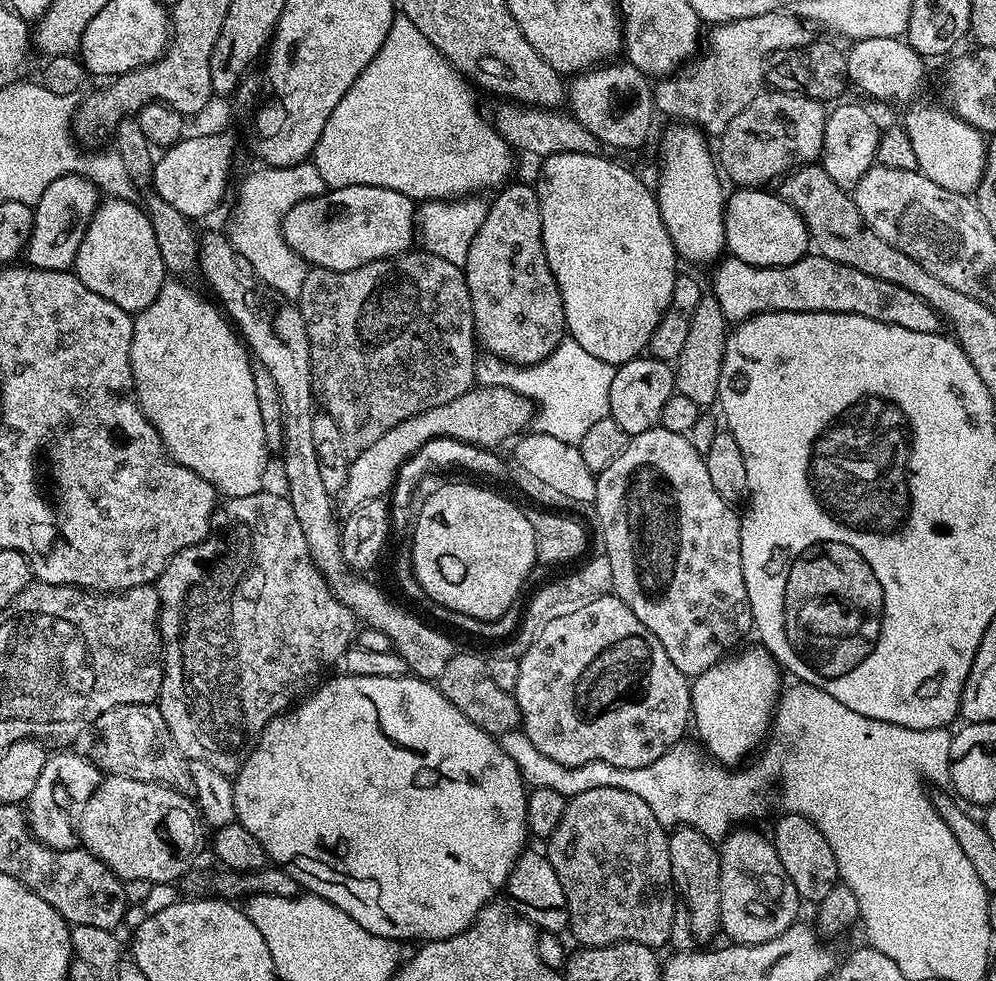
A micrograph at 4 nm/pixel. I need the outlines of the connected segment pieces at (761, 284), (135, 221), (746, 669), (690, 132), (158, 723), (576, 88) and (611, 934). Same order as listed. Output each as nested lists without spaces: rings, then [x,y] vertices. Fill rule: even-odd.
[[[728,254],[712,270],[710,292],[729,322],[749,320],[763,312],[837,312],[862,314],[862,318],[874,318],[890,326],[906,326],[906,330],[919,332],[940,332],[942,328],[940,313],[922,302],[918,294],[894,286],[894,282],[882,282],[882,278],[862,274],[862,270],[854,270],[854,266],[830,262],[825,256],[809,254],[781,268],[759,268]]]
[[[105,199],[82,238],[82,246],[78,246],[74,271],[94,294],[102,294],[114,306],[130,314],[146,310],[166,282],[158,238],[154,238],[154,226],[148,221],[147,211],[132,200]]]
[[[755,647],[725,656],[717,664],[710,666],[710,670],[698,674],[691,681],[694,732],[696,728],[700,735],[699,743],[706,749],[707,755],[724,766],[739,765],[736,763],[743,756],[748,756],[756,747],[761,747],[773,723],[782,691],[780,665],[767,648]]]
[[[672,122],[667,126],[669,128],[660,140],[660,181],[654,184],[654,195],[660,207],[662,222],[681,261],[711,265],[726,252],[725,181],[718,171],[718,160],[713,149],[712,152],[708,149],[709,137],[705,133],[694,124]]]
[[[155,703],[119,704],[113,710],[102,713],[97,720],[95,730],[85,730],[76,737],[74,750],[103,773],[165,785],[178,793],[182,793],[183,796],[193,797],[195,795],[196,787],[190,775],[187,757],[177,750],[177,743],[174,742],[173,735],[170,734],[170,730],[166,726],[166,720],[162,718],[159,705]]]
[[[604,62],[571,77],[566,88],[566,104],[575,116],[605,149],[617,148],[632,152],[648,140],[654,117],[654,84],[647,74],[634,65]]]
[[[602,786],[598,790],[586,790],[586,794],[578,794],[569,799],[566,806],[566,814],[562,814],[562,822],[558,822],[558,830],[546,841],[546,855],[550,866],[554,866],[554,874],[558,874],[558,882],[562,882],[562,890],[566,893],[566,906],[568,907],[568,928],[577,941],[577,945],[585,948],[597,948],[598,946],[610,946],[618,942],[642,942],[642,946],[650,946],[657,950],[663,949],[668,944],[670,930],[674,922],[674,908],[678,901],[674,895],[674,887],[671,876],[670,850],[667,849],[669,833],[663,824],[654,818],[654,810],[630,794],[630,790],[618,790],[614,786]]]

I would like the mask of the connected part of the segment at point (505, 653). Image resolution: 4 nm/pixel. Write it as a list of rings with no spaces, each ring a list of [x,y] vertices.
[[[597,554],[593,560],[587,560],[585,559],[579,565],[581,568],[577,572],[572,572],[569,576],[562,577],[561,580],[552,580],[549,584],[542,585],[533,594],[528,609],[526,607],[523,609],[520,627],[499,645],[501,648],[498,648],[498,654],[502,658],[520,661],[526,654],[526,650],[530,650],[530,646],[534,646],[534,642],[538,642],[542,630],[546,630],[548,623],[554,622],[554,618],[562,618],[562,614],[570,614],[584,603],[594,602],[594,598],[602,598],[612,592],[610,558],[603,554]]]

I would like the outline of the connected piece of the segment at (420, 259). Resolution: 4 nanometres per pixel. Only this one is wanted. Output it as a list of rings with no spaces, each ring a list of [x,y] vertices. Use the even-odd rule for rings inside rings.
[[[409,250],[403,252],[401,256],[391,256],[385,260],[375,260],[366,266],[358,266],[354,270],[339,272],[329,268],[309,267],[306,274],[306,282],[302,282],[302,294],[298,301],[298,307],[302,318],[306,322],[306,334],[310,342],[310,358],[312,359],[312,383],[314,391],[318,397],[318,404],[323,411],[327,412],[334,422],[338,422],[338,430],[342,430],[342,438],[346,442],[349,453],[355,454],[366,450],[386,430],[392,428],[392,422],[396,421],[396,416],[392,416],[392,366],[398,368],[398,364],[408,356],[408,350],[424,350],[426,342],[432,342],[432,338],[440,338],[440,332],[448,334],[450,326],[462,326],[464,334],[468,334],[468,316],[472,313],[472,303],[470,302],[470,290],[466,286],[464,269],[454,262],[446,262],[446,258],[438,258],[427,250]],[[412,328],[418,328],[418,342],[412,342]]]

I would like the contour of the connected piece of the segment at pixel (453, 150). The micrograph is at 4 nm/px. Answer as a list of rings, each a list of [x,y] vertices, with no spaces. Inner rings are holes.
[[[403,14],[397,15],[390,26],[390,34],[386,34],[386,42],[382,42],[382,50],[374,54],[370,66],[358,74],[354,86],[346,90],[346,94],[334,106],[334,114],[330,114],[330,122],[326,122],[326,130],[322,130],[322,138],[318,138],[316,148],[313,150],[310,160],[316,165],[318,174],[322,174],[322,182],[329,188],[345,188],[346,186],[382,186],[390,190],[398,190],[402,194],[409,196],[414,202],[427,202],[430,200],[454,200],[457,198],[468,198],[473,194],[480,194],[483,188],[496,190],[509,179],[512,172],[512,155],[514,149],[512,145],[504,141],[493,121],[488,120],[480,113],[480,108],[476,105],[476,96],[472,93],[473,85],[454,68],[451,62],[436,49],[430,41],[410,22]]]

